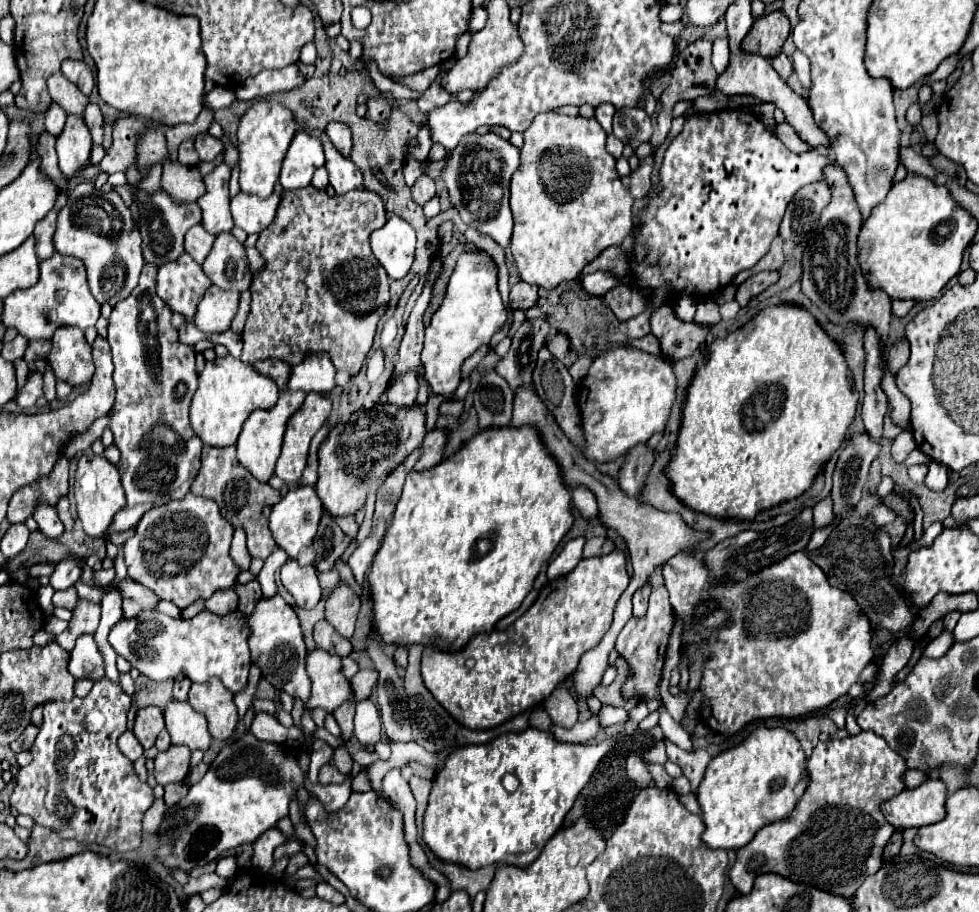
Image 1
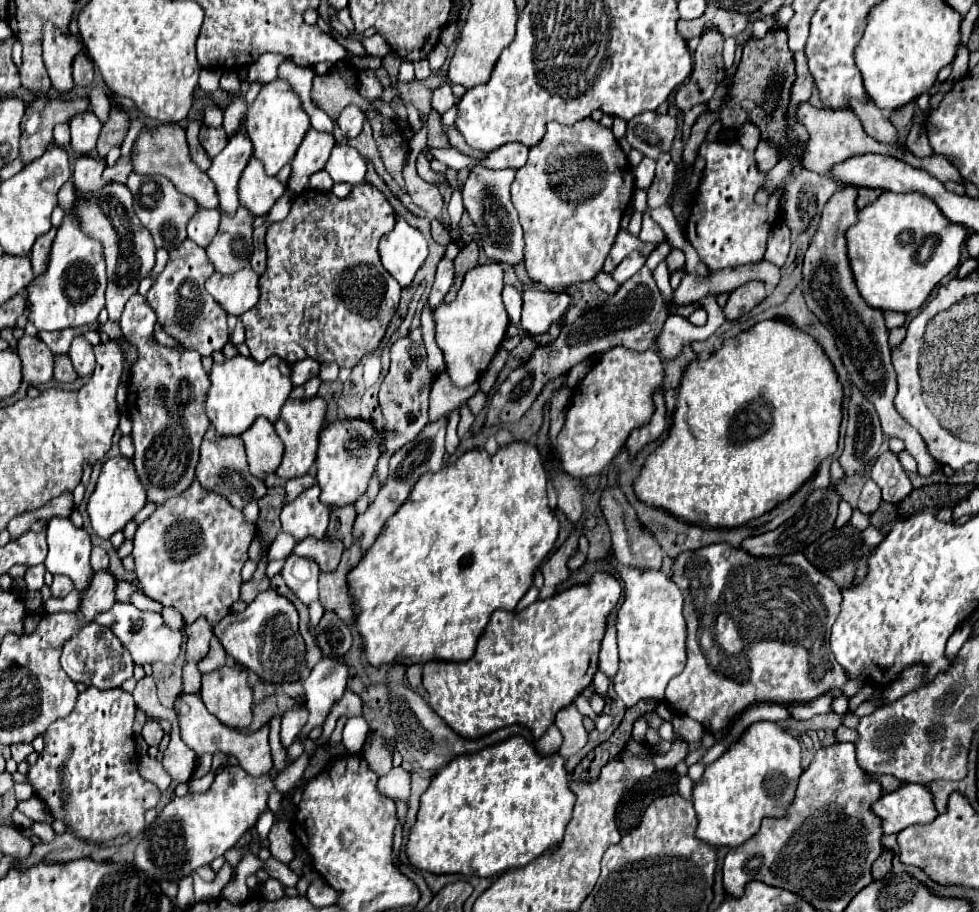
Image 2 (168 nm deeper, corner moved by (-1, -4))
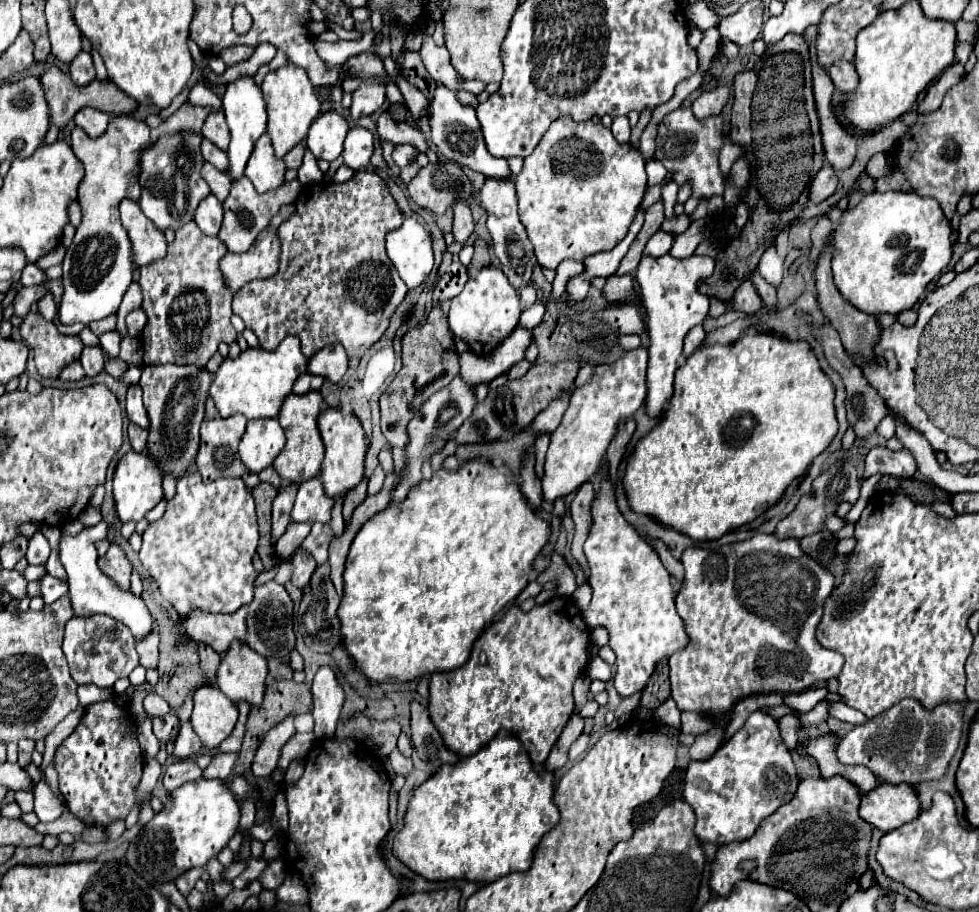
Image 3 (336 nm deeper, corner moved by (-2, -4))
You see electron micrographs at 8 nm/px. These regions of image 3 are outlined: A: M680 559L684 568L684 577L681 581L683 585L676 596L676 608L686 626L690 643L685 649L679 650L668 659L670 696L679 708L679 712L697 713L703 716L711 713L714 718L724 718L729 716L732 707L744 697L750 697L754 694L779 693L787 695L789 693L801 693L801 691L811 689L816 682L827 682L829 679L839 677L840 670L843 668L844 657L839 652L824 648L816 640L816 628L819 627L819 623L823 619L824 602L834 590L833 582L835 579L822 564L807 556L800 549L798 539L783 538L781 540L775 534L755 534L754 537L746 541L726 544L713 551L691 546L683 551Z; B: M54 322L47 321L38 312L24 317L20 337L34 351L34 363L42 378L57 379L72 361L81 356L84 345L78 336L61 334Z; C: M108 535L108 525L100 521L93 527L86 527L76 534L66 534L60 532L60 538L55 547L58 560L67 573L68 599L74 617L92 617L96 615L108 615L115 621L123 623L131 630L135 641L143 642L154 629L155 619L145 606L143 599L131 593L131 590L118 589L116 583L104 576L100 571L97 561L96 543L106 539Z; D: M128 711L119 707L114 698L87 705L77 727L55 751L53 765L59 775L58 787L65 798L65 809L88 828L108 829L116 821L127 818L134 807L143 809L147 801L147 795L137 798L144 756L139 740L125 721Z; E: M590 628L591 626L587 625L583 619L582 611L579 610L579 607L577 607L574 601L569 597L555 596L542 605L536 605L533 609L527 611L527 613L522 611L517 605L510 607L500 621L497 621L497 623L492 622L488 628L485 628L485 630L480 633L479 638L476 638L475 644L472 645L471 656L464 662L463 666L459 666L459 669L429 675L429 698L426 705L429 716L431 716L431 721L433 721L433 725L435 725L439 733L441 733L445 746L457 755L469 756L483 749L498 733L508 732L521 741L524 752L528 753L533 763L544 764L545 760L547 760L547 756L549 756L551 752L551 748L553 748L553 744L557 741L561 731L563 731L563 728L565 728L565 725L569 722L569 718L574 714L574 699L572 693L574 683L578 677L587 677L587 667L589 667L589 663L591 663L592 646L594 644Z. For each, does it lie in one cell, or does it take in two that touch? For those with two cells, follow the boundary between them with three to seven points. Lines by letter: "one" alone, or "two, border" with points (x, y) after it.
A: one
B: one
C: one
D: one
E: one

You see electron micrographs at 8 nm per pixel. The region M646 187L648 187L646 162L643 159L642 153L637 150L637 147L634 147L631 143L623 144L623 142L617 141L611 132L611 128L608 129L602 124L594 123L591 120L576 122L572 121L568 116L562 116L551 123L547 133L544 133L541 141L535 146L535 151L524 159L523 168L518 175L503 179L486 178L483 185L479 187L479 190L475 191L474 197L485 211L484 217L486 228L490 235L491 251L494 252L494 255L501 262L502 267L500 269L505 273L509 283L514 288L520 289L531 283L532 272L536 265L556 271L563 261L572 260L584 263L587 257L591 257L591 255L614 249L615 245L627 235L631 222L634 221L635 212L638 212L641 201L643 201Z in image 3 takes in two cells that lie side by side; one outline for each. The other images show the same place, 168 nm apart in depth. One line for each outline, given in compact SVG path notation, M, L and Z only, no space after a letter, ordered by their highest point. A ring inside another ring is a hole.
M568 116L558 117L556 121L551 123L547 133L544 133L541 141L535 146L535 151L524 159L521 172L513 178L516 185L519 217L525 226L525 230L527 230L529 241L531 241L534 247L537 265L541 268L553 269L553 271L556 271L563 261L572 260L584 263L587 257L591 257L591 255L614 249L615 245L627 235L631 222L634 221L635 212L638 212L646 187L648 187L646 162L643 159L642 153L637 150L637 147L634 147L631 143L623 144L623 142L617 141L611 132L611 128L608 129L606 126L604 127L602 124L594 123L591 120L582 122L572 121Z
M486 178L479 190L475 191L474 197L485 211L484 217L490 235L491 251L501 262L502 267L500 269L505 273L509 283L516 289L530 284L537 260L534 247L527 236L527 230L525 230L525 226L519 217L514 178Z

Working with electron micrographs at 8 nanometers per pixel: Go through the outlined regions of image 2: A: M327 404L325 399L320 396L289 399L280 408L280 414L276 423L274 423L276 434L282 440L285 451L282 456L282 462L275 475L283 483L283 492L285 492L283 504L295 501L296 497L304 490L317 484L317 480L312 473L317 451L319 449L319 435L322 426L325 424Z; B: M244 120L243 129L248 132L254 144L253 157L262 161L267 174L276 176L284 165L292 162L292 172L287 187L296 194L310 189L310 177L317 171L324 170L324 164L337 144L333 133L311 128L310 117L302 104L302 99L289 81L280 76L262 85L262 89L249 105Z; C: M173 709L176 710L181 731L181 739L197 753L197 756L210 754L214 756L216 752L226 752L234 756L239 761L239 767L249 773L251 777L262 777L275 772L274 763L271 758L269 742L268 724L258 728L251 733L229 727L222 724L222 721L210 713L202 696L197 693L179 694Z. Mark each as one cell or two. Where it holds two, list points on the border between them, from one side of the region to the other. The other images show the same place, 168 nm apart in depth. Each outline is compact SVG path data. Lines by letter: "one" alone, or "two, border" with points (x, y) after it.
A: two, border (311, 473), (295, 476), (284, 482)
B: two, border (311, 128), (304, 135), (301, 143), (295, 150), (292, 160)
C: one

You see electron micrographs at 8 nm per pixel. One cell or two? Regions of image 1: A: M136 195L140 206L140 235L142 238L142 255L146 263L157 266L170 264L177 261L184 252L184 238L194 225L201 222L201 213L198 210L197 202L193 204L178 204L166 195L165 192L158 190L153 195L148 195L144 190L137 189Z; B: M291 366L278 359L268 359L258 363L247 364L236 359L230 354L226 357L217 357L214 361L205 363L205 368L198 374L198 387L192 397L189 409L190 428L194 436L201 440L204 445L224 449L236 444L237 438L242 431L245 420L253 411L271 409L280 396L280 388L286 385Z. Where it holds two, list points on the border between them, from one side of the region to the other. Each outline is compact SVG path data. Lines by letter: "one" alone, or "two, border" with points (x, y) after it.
A: one
B: two, border (252, 364), (253, 368), (262, 375), (269, 377), (280, 387)

